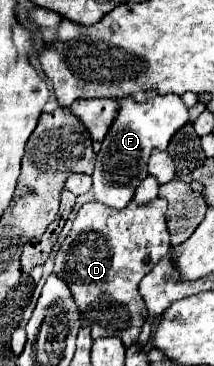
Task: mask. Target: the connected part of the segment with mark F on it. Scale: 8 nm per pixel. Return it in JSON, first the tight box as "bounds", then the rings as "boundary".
{"bounds":[93,92,189,208],"boundary":[[[147,92],[149,100],[139,104],[135,100],[119,100],[121,114],[113,122],[109,134],[101,142],[101,152],[97,154],[93,172],[93,196],[97,202],[109,208],[125,208],[137,190],[137,186],[147,178],[147,160],[153,148],[165,150],[173,134],[189,122],[189,108],[177,94],[155,94]]]}

